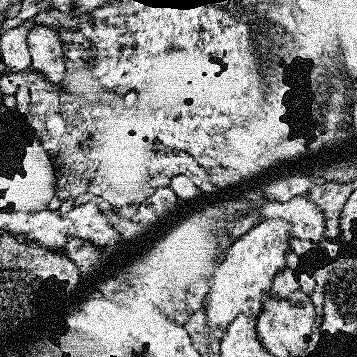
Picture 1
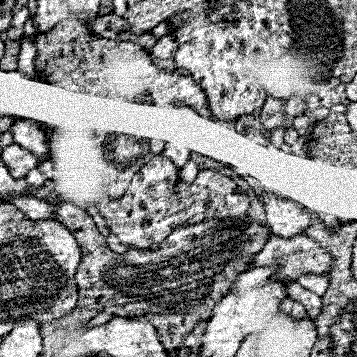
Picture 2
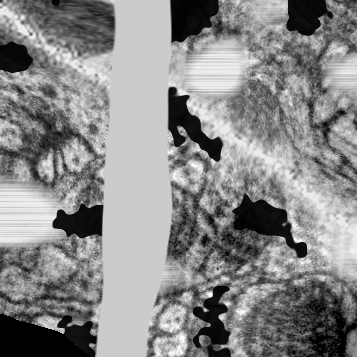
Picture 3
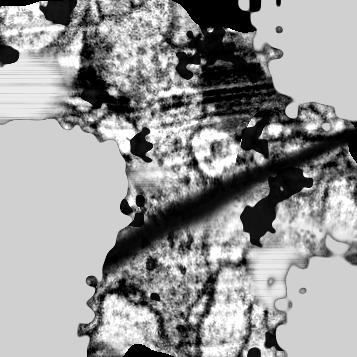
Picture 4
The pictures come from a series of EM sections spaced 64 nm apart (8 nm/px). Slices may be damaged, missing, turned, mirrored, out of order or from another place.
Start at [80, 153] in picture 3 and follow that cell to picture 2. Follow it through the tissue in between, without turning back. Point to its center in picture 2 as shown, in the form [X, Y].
[166, 45]

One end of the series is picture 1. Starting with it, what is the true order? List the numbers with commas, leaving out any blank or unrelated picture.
1, 2, 4, 3

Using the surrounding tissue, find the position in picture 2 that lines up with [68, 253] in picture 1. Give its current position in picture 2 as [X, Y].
[69, 227]

